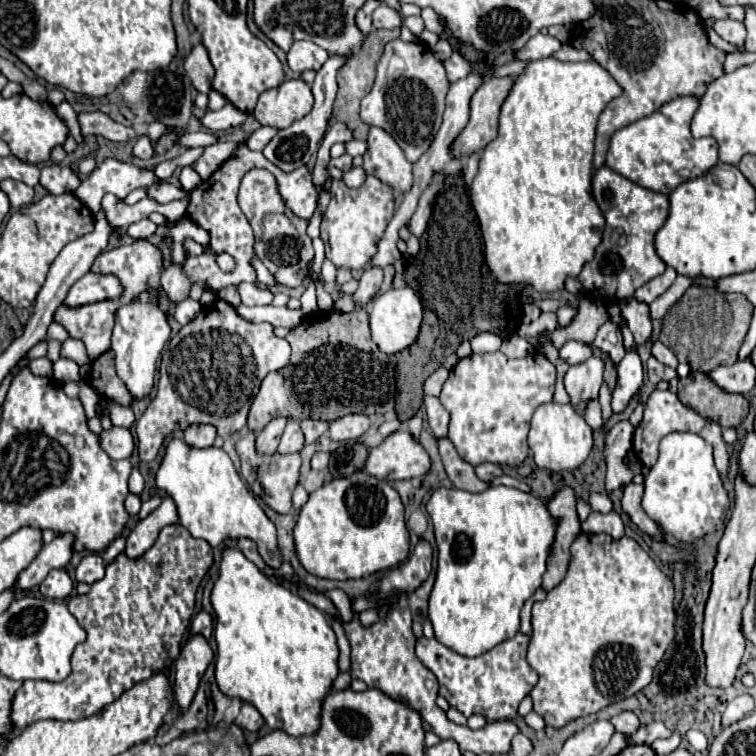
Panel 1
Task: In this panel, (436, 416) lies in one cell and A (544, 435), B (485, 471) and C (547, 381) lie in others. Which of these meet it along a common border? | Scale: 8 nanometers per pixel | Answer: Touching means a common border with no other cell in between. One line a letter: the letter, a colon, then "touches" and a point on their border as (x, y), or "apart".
A: apart
B: apart
C: touches (448, 413)

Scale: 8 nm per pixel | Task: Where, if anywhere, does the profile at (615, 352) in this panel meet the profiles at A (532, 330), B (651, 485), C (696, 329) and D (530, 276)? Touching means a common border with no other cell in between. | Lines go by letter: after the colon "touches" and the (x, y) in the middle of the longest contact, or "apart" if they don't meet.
A: apart
B: apart
C: apart
D: apart

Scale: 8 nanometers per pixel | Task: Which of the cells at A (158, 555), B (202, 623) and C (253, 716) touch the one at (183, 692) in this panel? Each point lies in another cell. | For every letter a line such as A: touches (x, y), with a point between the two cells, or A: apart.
A: touches (177, 657)
B: touches (199, 634)
C: apart

